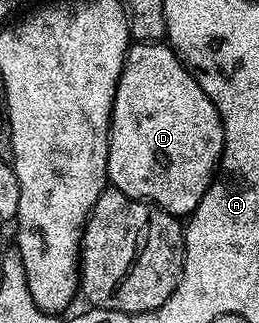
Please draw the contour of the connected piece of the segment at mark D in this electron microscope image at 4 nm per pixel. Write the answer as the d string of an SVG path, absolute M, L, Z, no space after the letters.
M155 41L130 44L113 96L113 114L109 120L109 185L136 201L150 201L178 219L188 218L195 207L199 207L213 181L221 164L224 142L223 123L219 119L219 111L215 111L215 103L203 95L203 87L195 83L185 64L168 44Z

